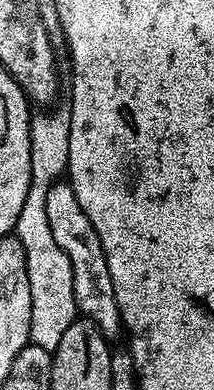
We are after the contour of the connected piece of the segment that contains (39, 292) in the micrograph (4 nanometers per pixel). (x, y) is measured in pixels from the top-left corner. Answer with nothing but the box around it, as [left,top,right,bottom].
[16,112,79,352]

